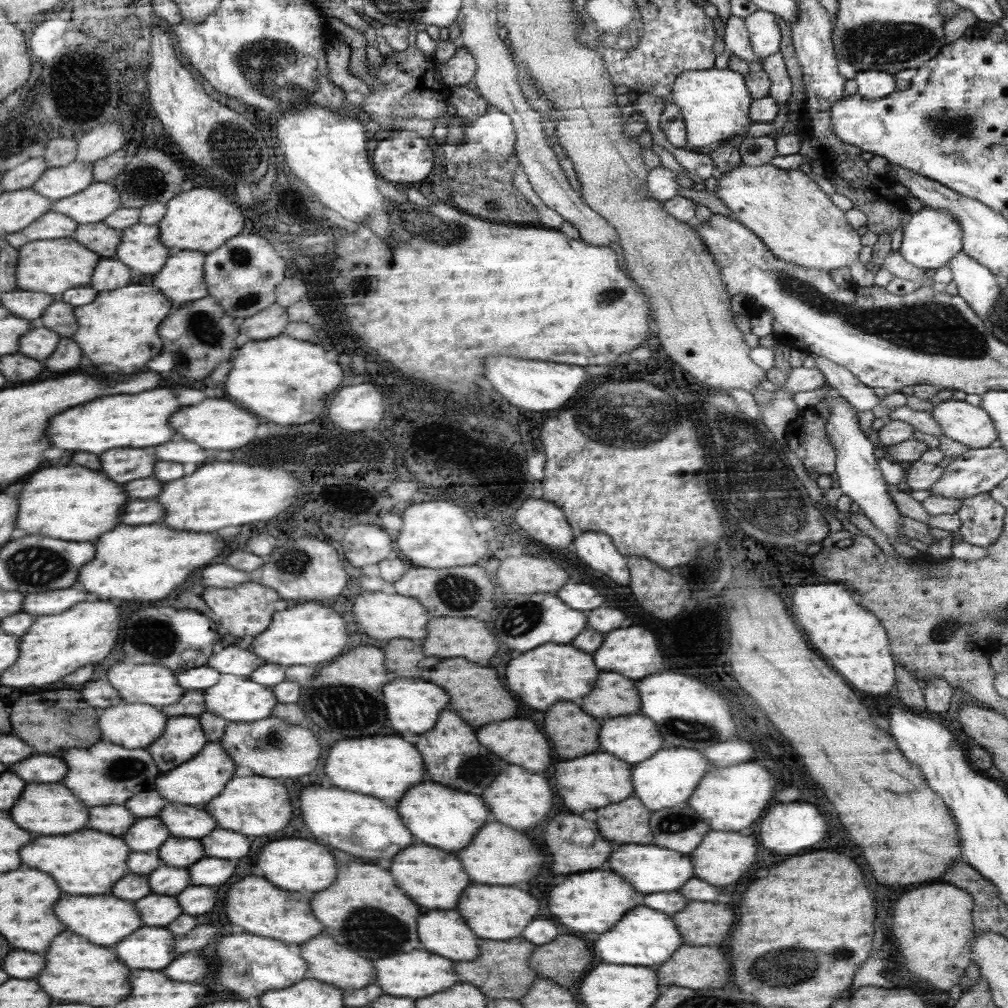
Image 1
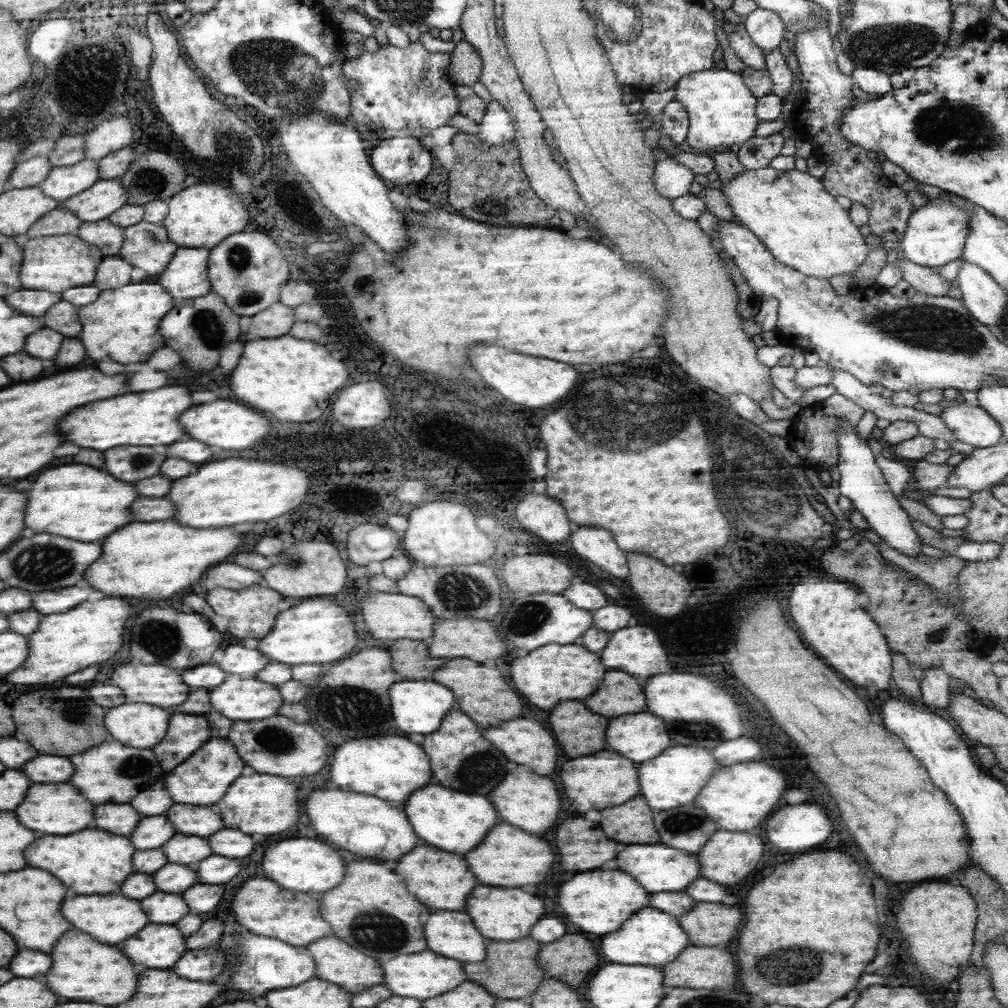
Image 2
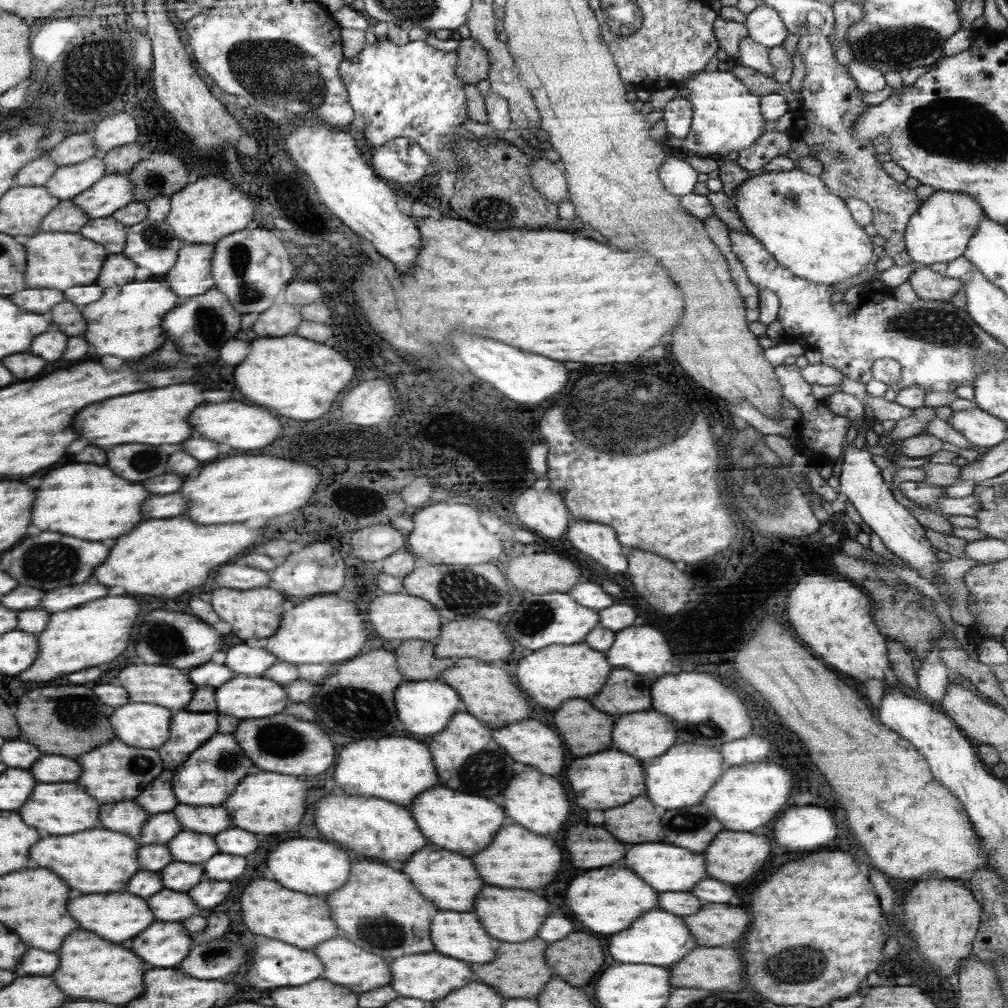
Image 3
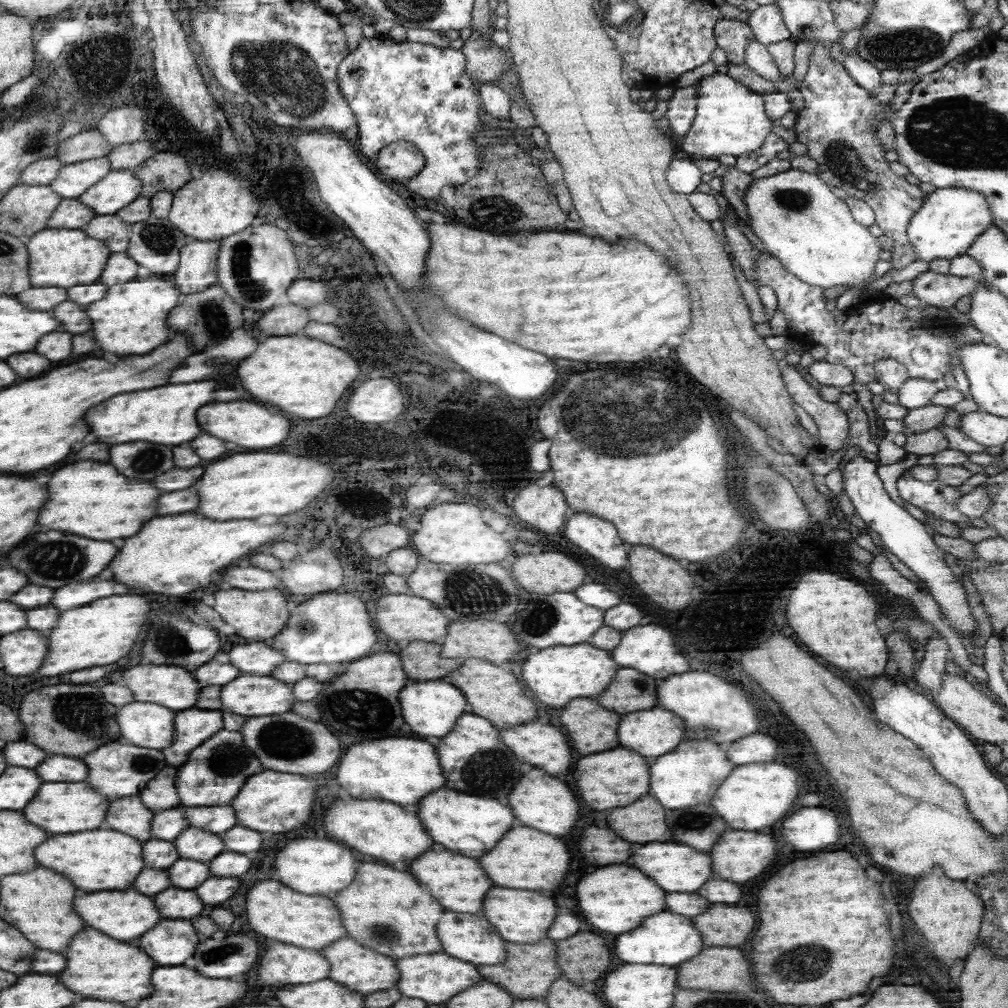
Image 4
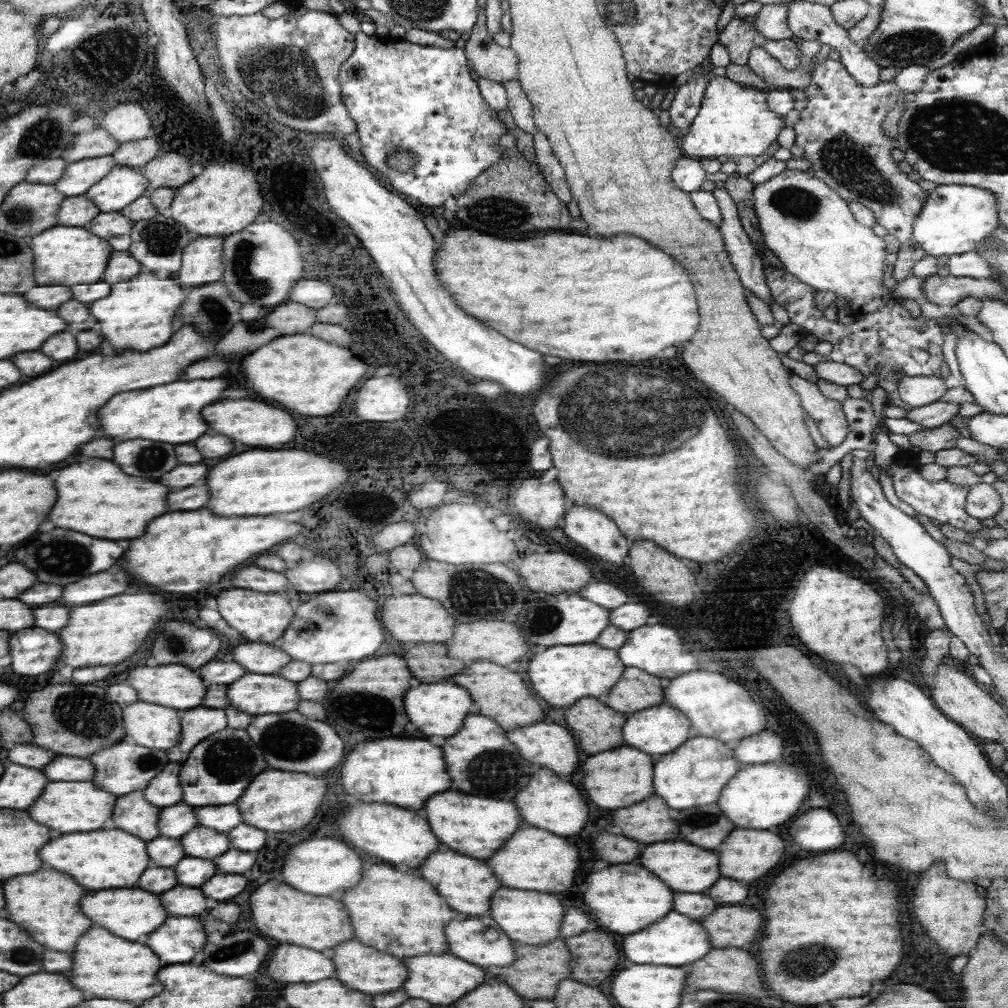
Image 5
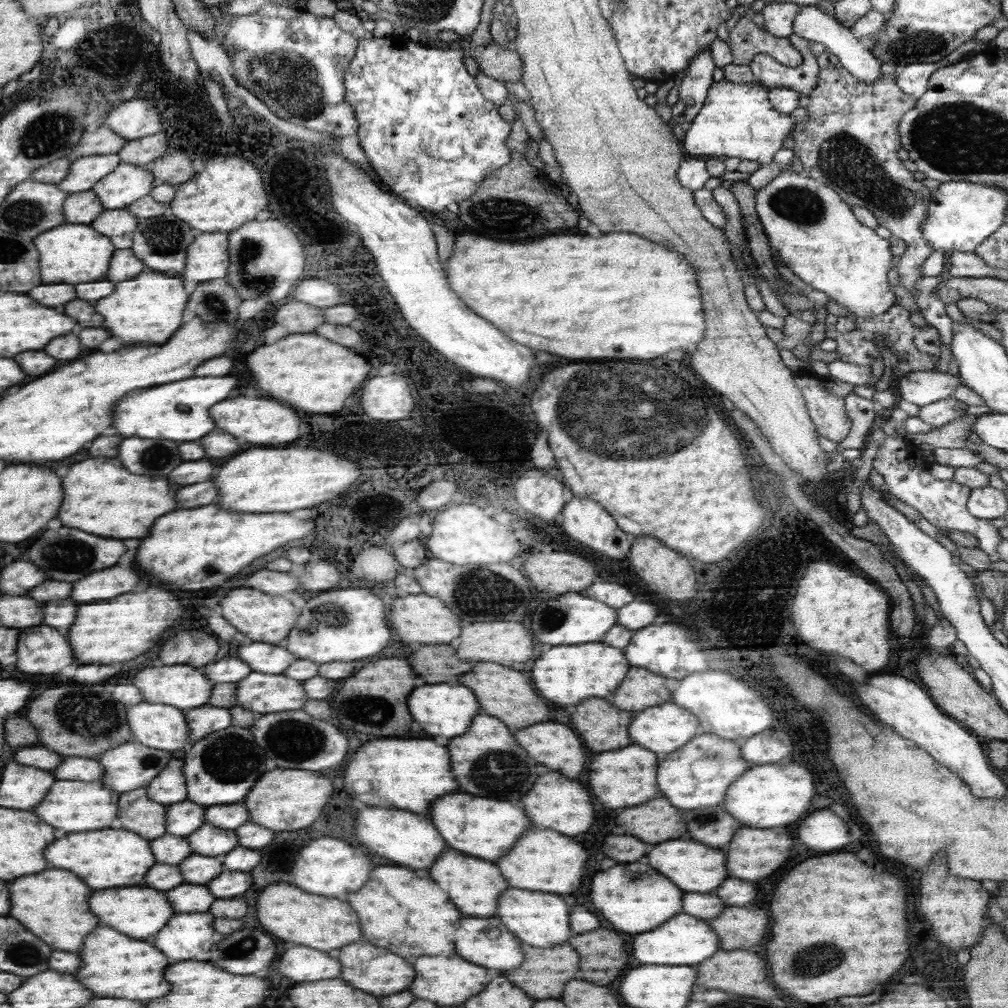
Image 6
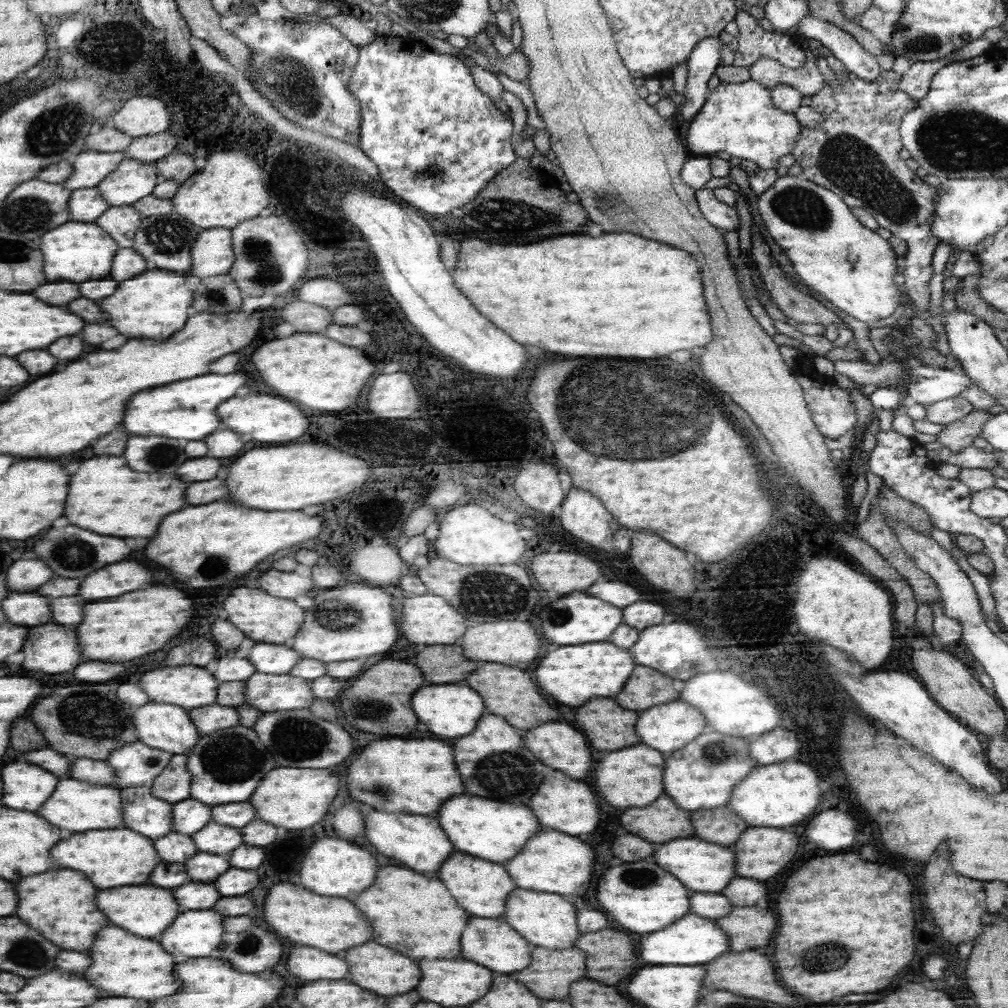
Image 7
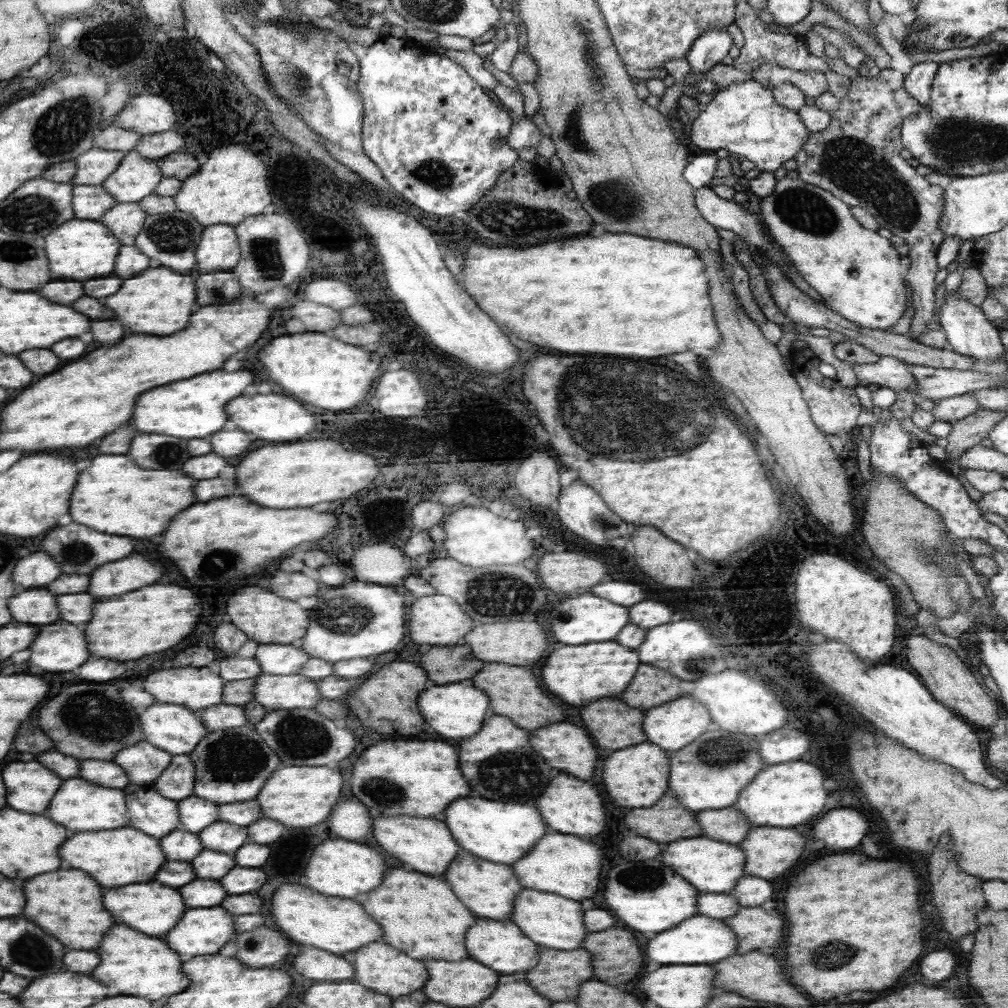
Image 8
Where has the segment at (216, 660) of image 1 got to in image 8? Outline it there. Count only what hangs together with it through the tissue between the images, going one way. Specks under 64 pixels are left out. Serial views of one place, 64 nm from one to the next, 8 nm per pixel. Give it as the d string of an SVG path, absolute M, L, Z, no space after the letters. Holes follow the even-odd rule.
M260 644L254 658L258 660L262 674L288 676L298 673L300 666L303 670L308 654L286 644Z

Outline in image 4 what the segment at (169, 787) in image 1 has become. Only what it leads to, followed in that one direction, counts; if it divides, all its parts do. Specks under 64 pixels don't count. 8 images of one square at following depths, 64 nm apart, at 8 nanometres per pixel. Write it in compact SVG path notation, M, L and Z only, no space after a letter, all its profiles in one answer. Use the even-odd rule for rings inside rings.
M220 730L206 743L200 744L190 758L176 773L176 791L180 805L184 806L224 806L232 803L240 792L240 786L248 776L264 772L263 762L244 740L240 731Z

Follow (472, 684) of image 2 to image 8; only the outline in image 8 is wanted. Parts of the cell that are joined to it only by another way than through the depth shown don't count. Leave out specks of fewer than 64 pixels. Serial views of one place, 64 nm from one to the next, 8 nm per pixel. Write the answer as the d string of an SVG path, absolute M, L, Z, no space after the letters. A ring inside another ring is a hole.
M488 664L488 668L484 668L484 672L474 675L470 680L476 684L476 688L484 688L484 692L488 692L488 696L492 696L492 704L496 704L496 714L500 716L512 716L512 720L516 720L516 724L520 724L520 728L528 728L528 730L536 730L536 726L548 726L552 722L560 722L564 718L564 712L560 708L558 702L552 704L552 698L546 694L546 690L540 688L540 680L538 680L538 688L536 688L536 676L520 666L508 666L508 664Z

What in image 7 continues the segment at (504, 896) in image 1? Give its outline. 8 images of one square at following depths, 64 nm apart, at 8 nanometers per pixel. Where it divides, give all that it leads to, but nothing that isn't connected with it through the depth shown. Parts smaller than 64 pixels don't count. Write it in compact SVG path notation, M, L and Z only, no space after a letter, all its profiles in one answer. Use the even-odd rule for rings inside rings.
M518 888L512 892L512 900L508 900L508 916L504 916L516 932L524 932L528 936L528 941L542 948L552 950L572 947L577 942L578 928L576 928L576 910L574 904L570 904L566 898L556 896L550 892L530 892Z

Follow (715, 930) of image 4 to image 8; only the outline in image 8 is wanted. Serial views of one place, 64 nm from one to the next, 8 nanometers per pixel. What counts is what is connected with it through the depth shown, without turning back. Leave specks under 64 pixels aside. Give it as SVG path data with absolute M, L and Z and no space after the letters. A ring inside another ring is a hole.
M760 906L740 907L738 914L728 918L728 924L732 924L736 936L740 936L738 954L741 955L774 948L784 938L784 918L776 910Z

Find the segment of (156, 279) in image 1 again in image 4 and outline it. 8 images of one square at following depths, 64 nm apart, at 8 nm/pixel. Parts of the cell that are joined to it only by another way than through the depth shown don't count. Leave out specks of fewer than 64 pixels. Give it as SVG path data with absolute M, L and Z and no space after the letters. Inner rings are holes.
M190 240L182 248L178 270L172 273L172 284L185 296L204 292L219 282L218 240Z

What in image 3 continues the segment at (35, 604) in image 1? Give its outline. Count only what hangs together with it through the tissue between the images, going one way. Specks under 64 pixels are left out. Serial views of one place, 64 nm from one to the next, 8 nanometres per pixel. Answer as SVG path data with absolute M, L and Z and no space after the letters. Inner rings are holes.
M88 580L88 584L72 584L51 591L46 591L42 595L39 608L46 609L46 612L54 614L64 612L70 608L76 608L80 604L86 604L96 598L104 598L108 590L102 584L96 584L96 580Z

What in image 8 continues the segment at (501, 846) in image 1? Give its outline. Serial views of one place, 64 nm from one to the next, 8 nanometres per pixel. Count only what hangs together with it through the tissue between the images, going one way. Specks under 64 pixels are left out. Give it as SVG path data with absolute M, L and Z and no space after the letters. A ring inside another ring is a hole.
M550 830L544 840L540 839L540 844L532 848L532 852L528 852L520 864L512 864L512 868L516 868L516 876L524 880L524 888L582 900L594 896L600 886L600 862L602 850L596 844L586 842L578 836Z

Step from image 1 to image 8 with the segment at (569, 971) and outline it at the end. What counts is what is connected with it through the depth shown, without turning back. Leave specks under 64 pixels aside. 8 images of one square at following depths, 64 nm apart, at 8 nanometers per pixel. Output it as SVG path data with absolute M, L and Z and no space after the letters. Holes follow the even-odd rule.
M610 928L592 932L583 949L595 957L594 978L605 984L628 984L626 978L634 978L642 970L642 950L636 936L624 928Z

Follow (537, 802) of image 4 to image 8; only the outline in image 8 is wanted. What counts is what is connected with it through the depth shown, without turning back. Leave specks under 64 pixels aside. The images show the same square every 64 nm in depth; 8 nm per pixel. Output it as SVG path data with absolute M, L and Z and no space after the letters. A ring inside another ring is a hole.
M558 774L556 780L548 786L548 792L538 800L540 812L544 812L547 826L554 831L574 834L574 836L596 836L604 830L604 802L596 786L578 780L570 774Z

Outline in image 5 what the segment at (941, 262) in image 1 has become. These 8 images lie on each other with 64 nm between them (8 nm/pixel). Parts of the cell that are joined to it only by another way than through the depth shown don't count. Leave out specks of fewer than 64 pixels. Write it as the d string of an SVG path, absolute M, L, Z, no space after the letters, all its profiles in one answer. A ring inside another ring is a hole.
M966 184L937 185L930 191L919 218L914 238L930 256L952 256L976 250L1000 226L996 194Z

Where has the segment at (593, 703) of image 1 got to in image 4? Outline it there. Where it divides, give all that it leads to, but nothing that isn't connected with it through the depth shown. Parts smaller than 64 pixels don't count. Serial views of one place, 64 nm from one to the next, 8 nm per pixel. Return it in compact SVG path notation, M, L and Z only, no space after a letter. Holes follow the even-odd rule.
M620 668L616 684L598 700L604 708L612 708L612 712L620 714L650 710L659 702L658 681L654 679L634 668Z

